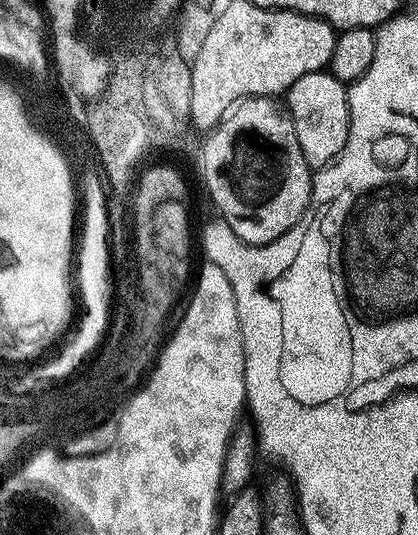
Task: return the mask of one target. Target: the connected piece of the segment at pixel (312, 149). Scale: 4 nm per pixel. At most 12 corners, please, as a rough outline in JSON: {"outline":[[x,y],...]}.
{"outline":[[306,74],[286,93],[298,142],[323,170],[350,138],[349,85]]}

